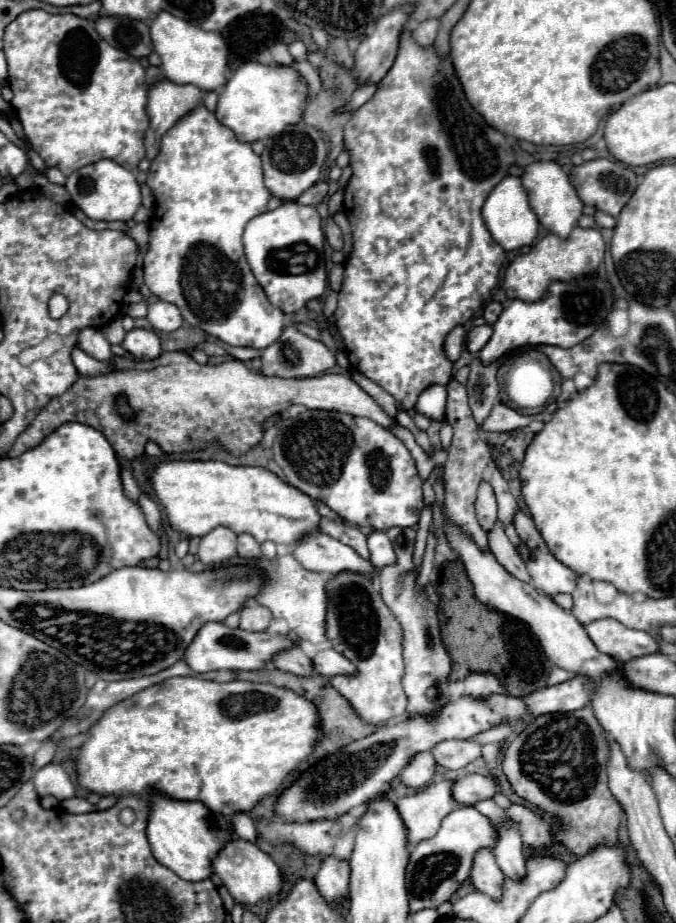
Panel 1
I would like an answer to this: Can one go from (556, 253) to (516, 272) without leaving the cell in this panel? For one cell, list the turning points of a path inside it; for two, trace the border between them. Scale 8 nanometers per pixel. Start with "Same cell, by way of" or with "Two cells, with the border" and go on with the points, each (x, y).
Same cell, by way of (525, 260)

